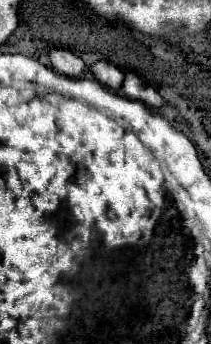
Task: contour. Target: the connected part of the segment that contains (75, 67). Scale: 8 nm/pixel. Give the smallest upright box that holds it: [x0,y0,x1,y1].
[50,49,84,77]

